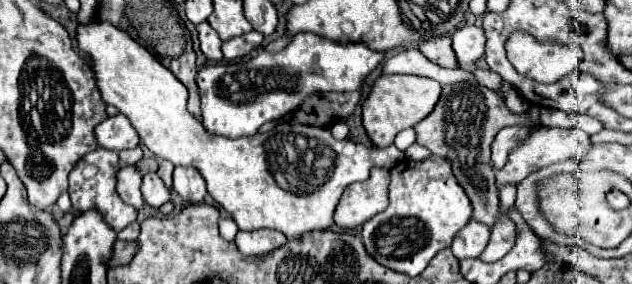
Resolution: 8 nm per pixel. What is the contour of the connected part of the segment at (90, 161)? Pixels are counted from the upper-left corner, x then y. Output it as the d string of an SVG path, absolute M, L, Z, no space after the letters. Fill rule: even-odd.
M98 148L94 152L90 152L88 156L84 156L76 168L70 172L70 200L72 200L72 208L76 212L88 212L88 210L96 210L102 214L102 218L106 220L106 224L120 232L122 228L126 228L128 224L132 224L138 216L138 212L134 208L130 208L128 204L124 204L116 192L116 176L114 172L120 170L120 158L116 156L116 152L108 152L104 148ZM106 154L114 154L114 156L106 156Z

